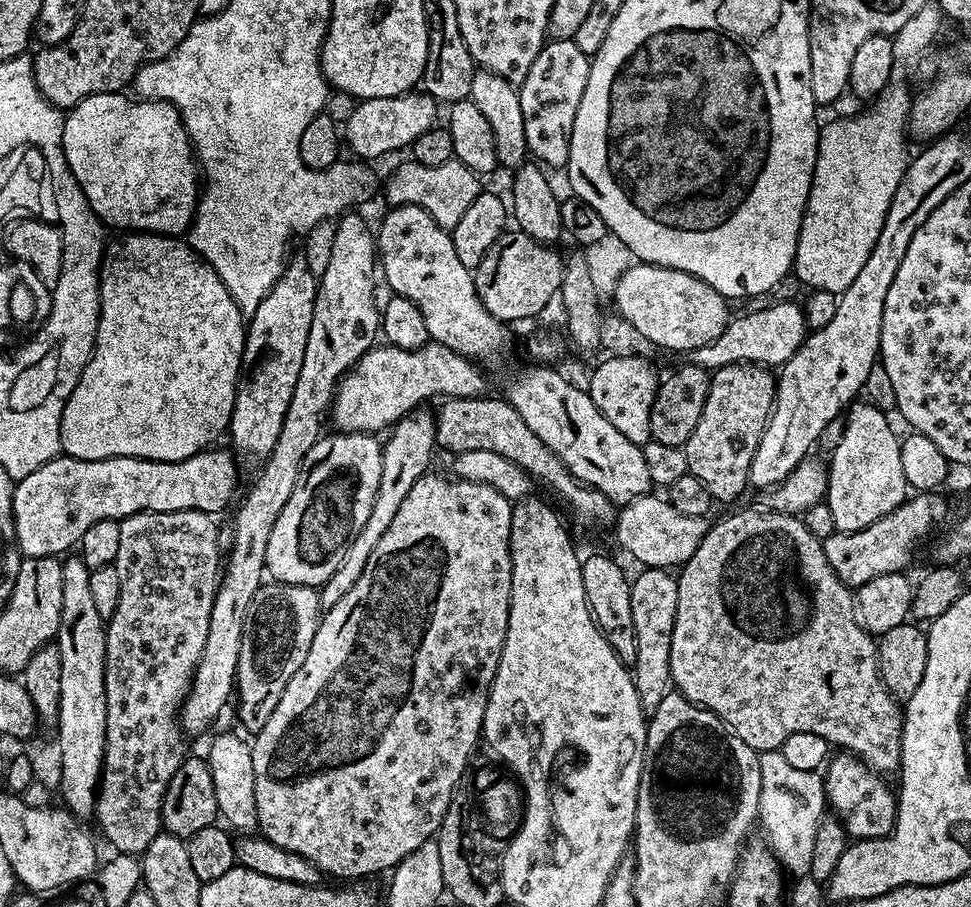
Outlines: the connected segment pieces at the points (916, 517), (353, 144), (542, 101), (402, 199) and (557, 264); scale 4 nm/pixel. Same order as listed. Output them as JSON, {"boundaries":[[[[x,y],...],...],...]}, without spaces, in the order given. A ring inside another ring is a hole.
{"boundaries":[[[[936,490],[912,494],[890,514],[878,518],[869,528],[857,532],[837,532],[822,541],[826,562],[838,574],[842,583],[857,590],[879,575],[903,573],[912,560],[916,547],[932,532],[935,524],[943,525],[948,516],[948,504]],[[916,495],[916,496],[915,496]]],[[[425,92],[361,100],[345,119],[345,143],[352,148],[355,157],[362,160],[379,160],[386,153],[407,149],[426,130],[435,127],[438,110],[438,102]]],[[[549,39],[538,58],[534,58],[530,74],[526,74],[526,78],[518,86],[528,151],[541,165],[549,169],[563,169],[570,158],[574,118],[578,114],[578,106],[582,102],[582,94],[590,78],[591,65],[589,56],[578,50],[575,39]]],[[[452,159],[450,162],[442,162],[442,166],[422,166],[415,162],[402,162],[396,171],[387,177],[382,188],[382,196],[389,201],[392,206],[409,204],[418,206],[438,222],[438,226],[452,229],[458,226],[458,218],[466,214],[470,202],[482,190],[480,184],[481,177],[477,173],[471,172],[462,161]]],[[[523,234],[515,235],[505,235],[499,243],[490,246],[486,258],[482,258],[474,270],[478,298],[494,318],[505,322],[528,320],[538,315],[552,299],[555,301],[562,286],[565,262],[555,247],[539,244]]]]}

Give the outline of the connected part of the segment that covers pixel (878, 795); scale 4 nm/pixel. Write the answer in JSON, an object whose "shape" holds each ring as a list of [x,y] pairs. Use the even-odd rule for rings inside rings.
{"shape":[[[836,755],[827,761],[826,771],[823,773],[827,807],[835,813],[853,841],[879,840],[889,835],[896,826],[898,803],[893,785],[891,788],[884,781],[887,779],[881,773],[869,768],[859,756]]]}

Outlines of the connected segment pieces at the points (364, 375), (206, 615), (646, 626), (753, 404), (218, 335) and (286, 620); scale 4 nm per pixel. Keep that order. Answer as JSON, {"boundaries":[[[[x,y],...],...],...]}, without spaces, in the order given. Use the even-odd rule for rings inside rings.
{"boundaries":[[[[435,342],[423,344],[418,350],[402,350],[391,346],[374,346],[353,366],[351,372],[341,380],[336,388],[336,398],[332,402],[331,423],[337,424],[341,433],[366,432],[380,434],[391,429],[409,412],[421,407],[423,400],[439,398],[459,398],[468,400],[472,396],[484,396],[484,376],[480,373],[481,365],[468,357],[450,350],[450,346],[442,346]]],[[[174,510],[173,512],[139,512],[127,516],[119,521],[118,554],[114,561],[118,570],[118,578],[122,578],[122,590],[118,598],[118,606],[111,620],[107,621],[106,631],[106,662],[104,663],[104,681],[106,682],[106,746],[104,747],[104,769],[100,772],[100,786],[96,798],[95,820],[100,822],[104,836],[116,847],[117,853],[126,856],[143,854],[154,842],[154,838],[161,835],[160,811],[166,790],[170,786],[170,778],[178,770],[178,766],[186,758],[184,752],[185,733],[178,723],[181,709],[188,699],[189,691],[193,687],[193,673],[196,665],[204,656],[207,632],[210,630],[211,608],[216,601],[216,589],[222,579],[222,552],[220,556],[220,532],[211,515],[198,510]]],[[[644,568],[640,577],[632,580],[632,593],[630,603],[634,613],[634,634],[638,638],[638,658],[636,663],[631,665],[630,671],[633,680],[636,682],[638,698],[642,702],[645,713],[650,714],[658,710],[658,702],[666,698],[672,684],[670,674],[670,638],[674,634],[674,618],[678,610],[678,586],[676,576],[666,568]]],[[[731,364],[715,369],[711,373],[712,385],[706,398],[706,406],[702,406],[702,418],[698,418],[698,426],[694,426],[694,434],[684,443],[684,453],[688,463],[688,471],[712,495],[713,501],[728,504],[736,500],[744,491],[749,491],[748,475],[754,454],[758,450],[758,442],[766,430],[768,420],[772,416],[772,405],[776,403],[776,376],[762,364]]],[[[138,232],[129,235],[129,240],[124,240],[121,244],[116,244],[107,249],[104,254],[104,262],[100,273],[100,321],[96,327],[96,344],[92,347],[92,357],[88,359],[88,365],[82,370],[80,380],[74,386],[70,398],[64,407],[62,422],[60,423],[60,447],[69,456],[79,456],[81,458],[103,458],[105,456],[138,456],[141,458],[151,458],[154,460],[183,460],[186,456],[195,456],[197,452],[209,447],[208,440],[216,436],[216,432],[225,431],[226,426],[231,422],[232,405],[234,397],[234,386],[239,385],[242,380],[242,313],[239,306],[232,302],[230,290],[224,288],[221,280],[216,279],[216,271],[210,265],[201,261],[200,257],[195,255],[191,247],[186,246],[185,241],[180,238],[161,238],[159,235],[151,232]]],[[[261,583],[246,613],[240,655],[234,663],[234,680],[240,683],[240,700],[244,703],[240,708],[240,720],[246,727],[258,730],[268,721],[274,706],[278,706],[278,698],[282,698],[282,690],[286,690],[302,662],[306,662],[321,615],[317,589],[301,584]],[[256,643],[260,643],[264,656],[256,656]]]]}

